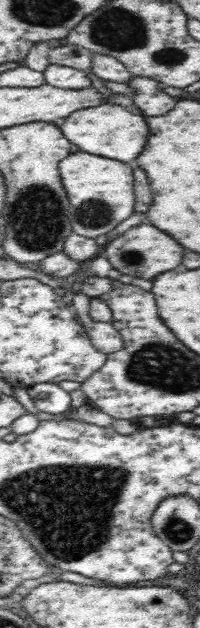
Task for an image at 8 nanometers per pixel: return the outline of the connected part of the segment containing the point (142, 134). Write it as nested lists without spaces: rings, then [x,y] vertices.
[[[108,103],[71,112],[69,117],[63,118],[59,128],[65,138],[79,148],[79,152],[87,151],[92,155],[119,161],[133,161],[143,151],[149,137],[149,127],[139,115],[129,113],[129,109],[124,106]]]

